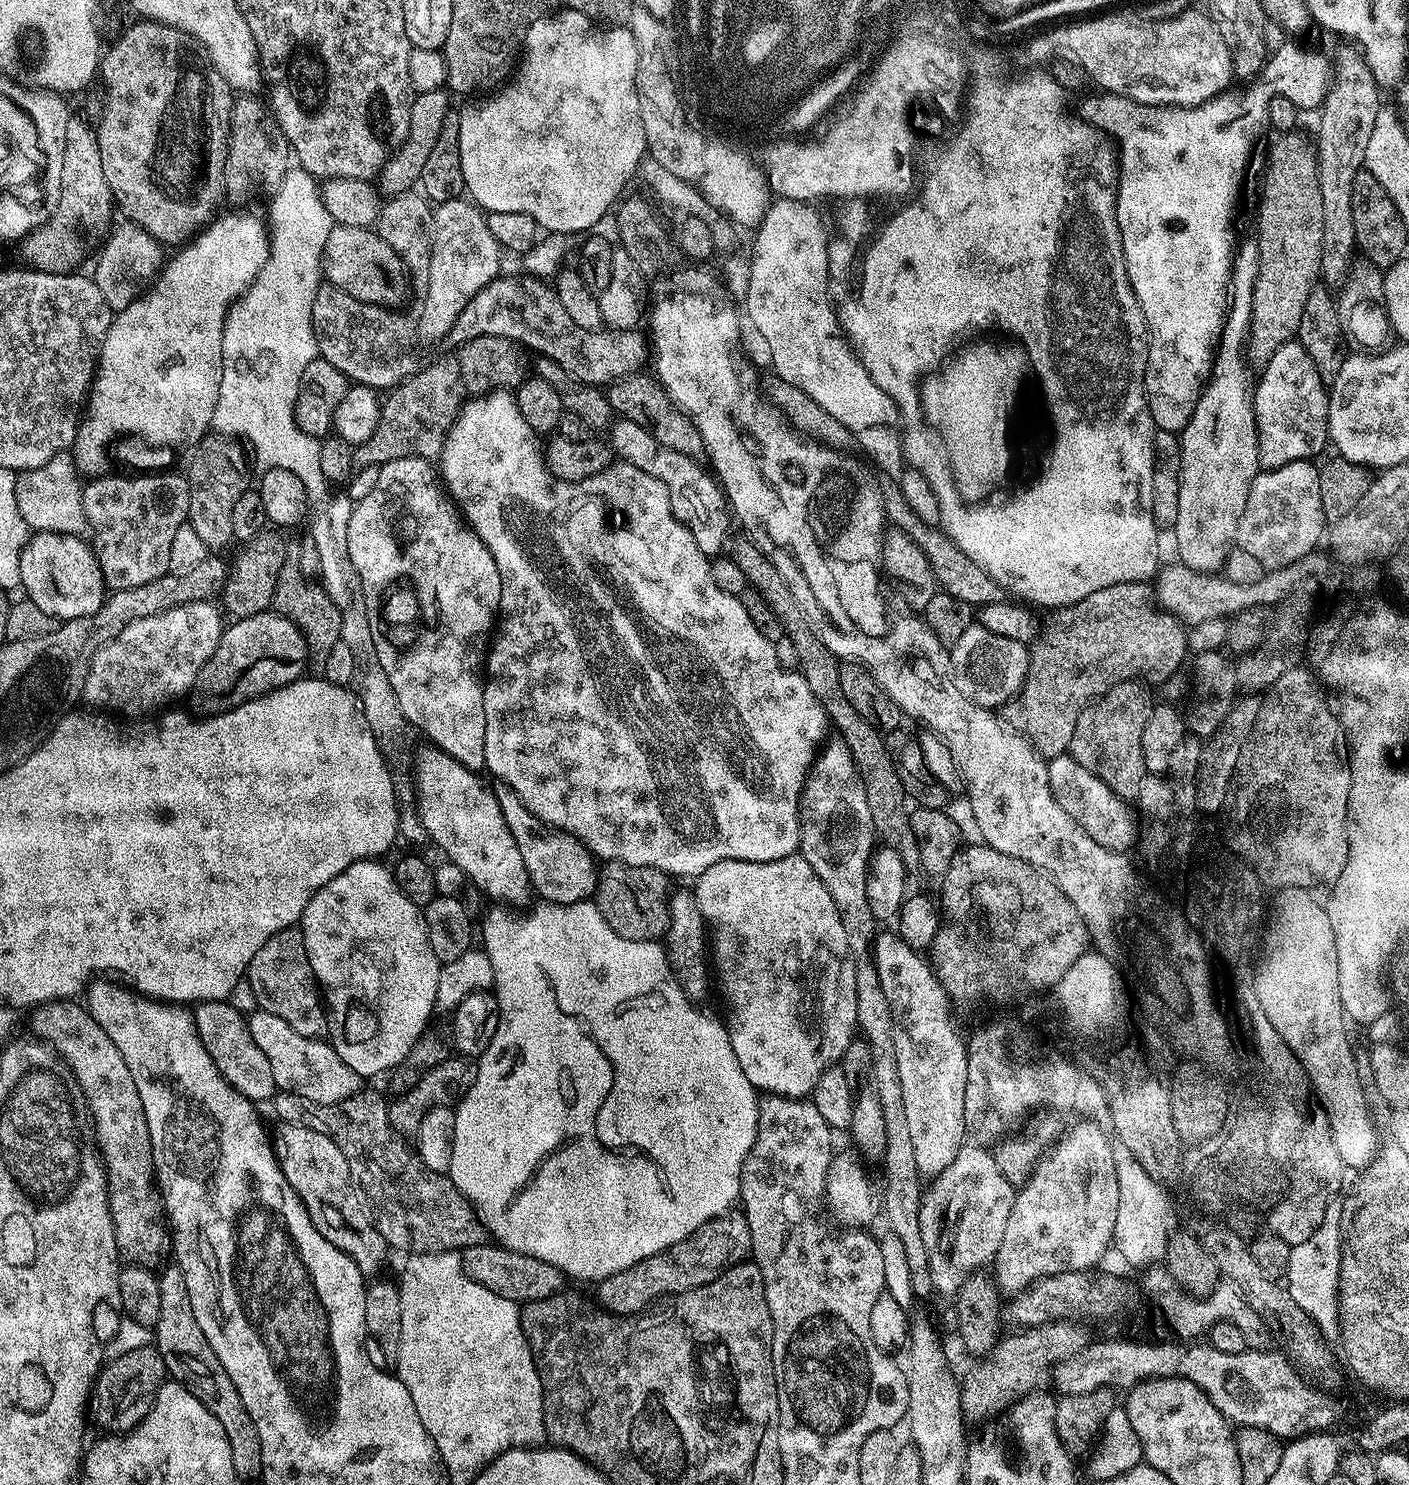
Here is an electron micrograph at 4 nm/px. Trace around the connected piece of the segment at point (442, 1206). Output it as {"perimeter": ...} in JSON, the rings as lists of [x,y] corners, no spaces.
{"perimeter":[[[361,1090],[337,1104],[315,1104],[293,1092],[277,1091],[275,1104],[277,1121],[310,1126],[310,1130],[318,1130],[318,1134],[326,1134],[331,1140],[338,1142],[338,1150],[346,1154],[346,1162],[350,1162],[352,1176],[360,1185],[360,1190],[370,1205],[376,1229],[382,1234],[389,1249],[396,1251],[397,1248],[398,1251],[404,1252],[403,1254],[454,1252],[485,1243],[484,1223],[472,1207],[472,1201],[459,1192],[449,1176],[425,1168],[419,1155],[411,1147],[408,1149],[403,1139],[394,1138],[392,1128],[388,1124],[388,1104],[380,1101],[378,1093]]]}

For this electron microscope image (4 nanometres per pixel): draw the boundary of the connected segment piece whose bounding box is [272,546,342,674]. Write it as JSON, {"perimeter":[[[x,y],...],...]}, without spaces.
{"perimeter":[[[296,546],[289,547],[284,554],[282,570],[278,570],[278,586],[272,599],[275,611],[286,617],[302,634],[302,638],[308,647],[308,663],[313,673],[323,673],[326,666],[326,658],[330,655],[330,649],[334,642],[340,639],[342,630],[342,618],[338,606],[326,594],[326,590],[319,583],[313,582],[303,576],[299,569],[299,550]]]}

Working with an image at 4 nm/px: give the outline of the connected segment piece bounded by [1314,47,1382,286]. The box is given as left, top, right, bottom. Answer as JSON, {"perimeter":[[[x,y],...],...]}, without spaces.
{"perimeter":[[[1355,47],[1340,48],[1334,58],[1334,75],[1327,89],[1327,96],[1319,109],[1320,129],[1314,135],[1314,147],[1318,157],[1318,190],[1322,190],[1322,222],[1324,233],[1322,234],[1322,266],[1320,275],[1323,283],[1328,286],[1339,286],[1343,284],[1348,271],[1352,267],[1354,251],[1358,248],[1355,236],[1354,210],[1352,209],[1352,195],[1354,194],[1354,178],[1364,168],[1366,158],[1366,146],[1370,146],[1370,133],[1374,130],[1374,118],[1378,118],[1382,107],[1380,95],[1382,89],[1376,83],[1374,74],[1368,68],[1368,62]]]}

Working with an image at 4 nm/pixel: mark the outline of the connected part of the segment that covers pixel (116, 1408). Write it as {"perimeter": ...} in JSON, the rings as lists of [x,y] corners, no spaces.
{"perimeter":[[[155,1346],[130,1350],[118,1358],[108,1360],[100,1369],[90,1397],[90,1416],[97,1420],[108,1434],[123,1434],[143,1422],[152,1409],[152,1403],[161,1384],[165,1383],[166,1373],[162,1354]]]}

